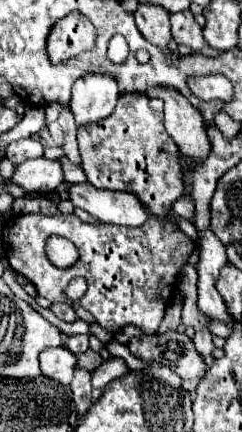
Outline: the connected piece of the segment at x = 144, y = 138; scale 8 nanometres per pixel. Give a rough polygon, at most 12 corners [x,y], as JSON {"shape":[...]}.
{"shape":[[145,93],[81,127],[93,187],[135,193],[165,219],[183,177]]}

